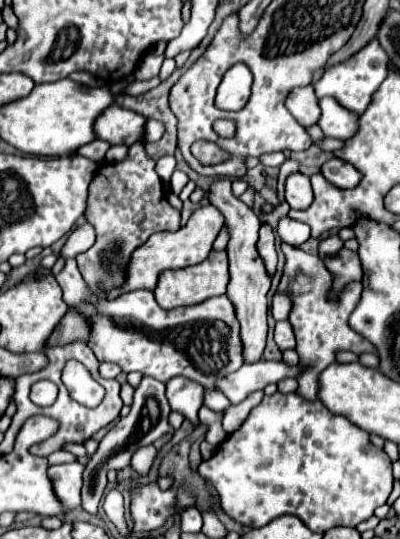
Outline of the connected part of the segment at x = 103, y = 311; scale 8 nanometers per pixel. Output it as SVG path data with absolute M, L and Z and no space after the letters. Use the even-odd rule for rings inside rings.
M73 258L67 260L63 272L57 276L57 282L69 308L87 316L87 346L93 350L99 362L115 362L121 366L123 372L137 370L145 376L165 382L173 376L187 376L203 384L207 408L215 412L223 412L227 408L227 398L215 390L215 380L243 366L243 354L239 350L239 322L235 318L231 300L225 294L195 306L181 306L173 310L163 310L161 306L157 306L151 290L127 292L115 300L99 300L93 298ZM213 322L225 322L229 334L221 336ZM183 350L195 350L195 364Z

